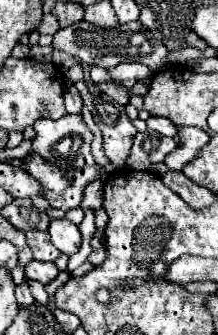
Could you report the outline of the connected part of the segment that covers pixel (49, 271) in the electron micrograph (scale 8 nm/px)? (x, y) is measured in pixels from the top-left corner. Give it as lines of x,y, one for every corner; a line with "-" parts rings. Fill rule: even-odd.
30,261
28,267
26,267
26,277
28,279
36,279
40,281
42,285
50,283
52,279
58,277
58,269
54,263
42,263
42,261

